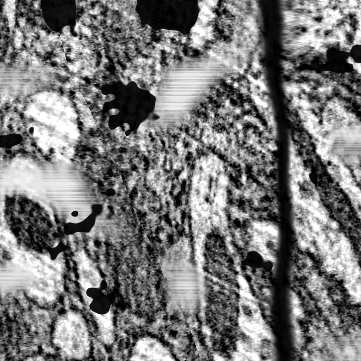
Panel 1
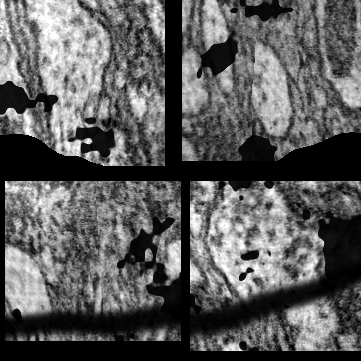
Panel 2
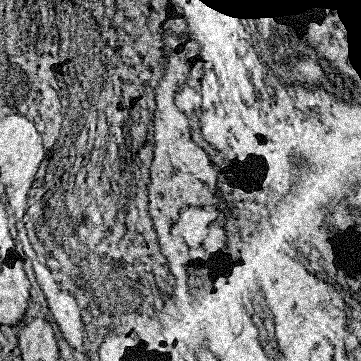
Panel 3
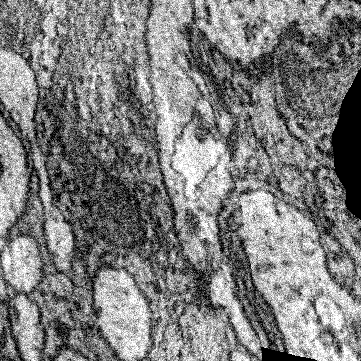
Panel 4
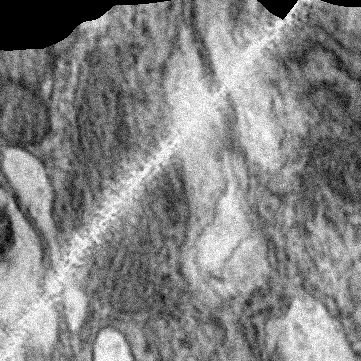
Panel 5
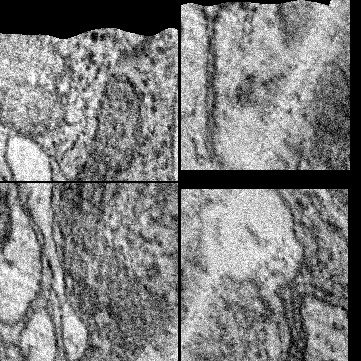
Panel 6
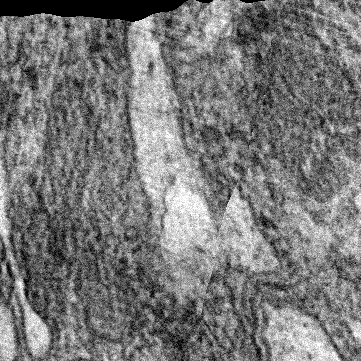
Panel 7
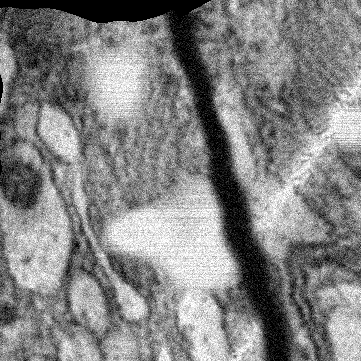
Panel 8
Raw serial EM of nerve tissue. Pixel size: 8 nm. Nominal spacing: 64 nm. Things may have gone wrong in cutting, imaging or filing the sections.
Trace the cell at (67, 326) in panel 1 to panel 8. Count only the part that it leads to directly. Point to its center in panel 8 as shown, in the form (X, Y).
(87, 294)

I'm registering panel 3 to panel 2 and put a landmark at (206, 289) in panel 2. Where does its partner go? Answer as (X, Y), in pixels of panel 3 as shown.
(198, 165)

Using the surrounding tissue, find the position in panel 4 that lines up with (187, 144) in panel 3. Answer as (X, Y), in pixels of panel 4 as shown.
(185, 72)

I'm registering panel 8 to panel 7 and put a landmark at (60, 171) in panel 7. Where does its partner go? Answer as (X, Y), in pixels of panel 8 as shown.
(133, 143)

